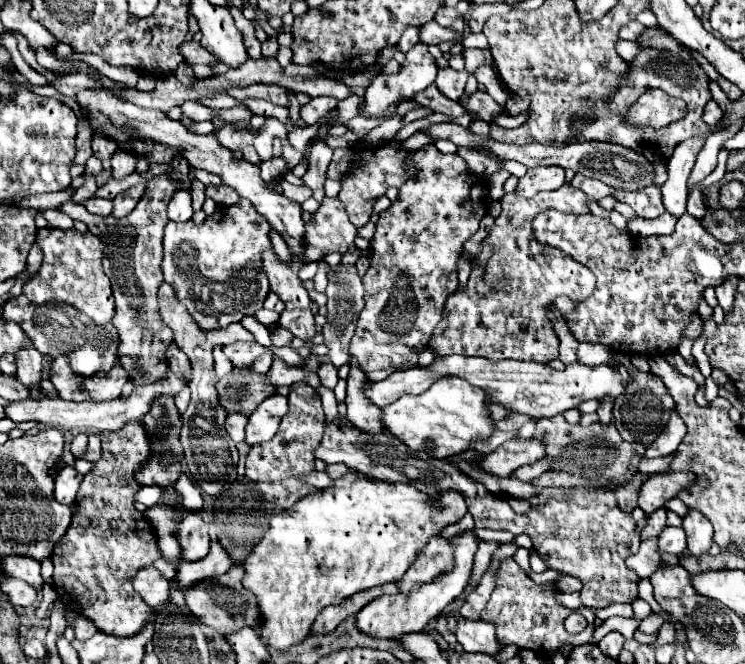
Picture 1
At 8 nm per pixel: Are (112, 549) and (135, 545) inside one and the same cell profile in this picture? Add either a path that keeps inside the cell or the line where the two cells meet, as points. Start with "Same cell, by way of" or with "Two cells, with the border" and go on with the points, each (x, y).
Same cell, by way of (124, 548)

